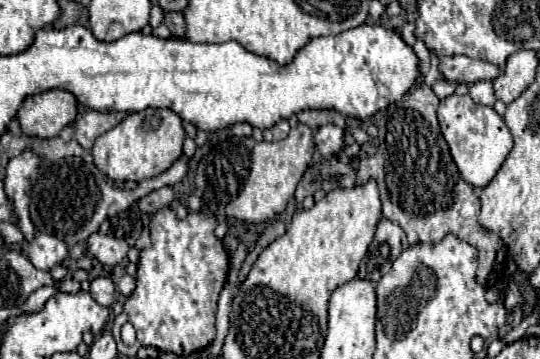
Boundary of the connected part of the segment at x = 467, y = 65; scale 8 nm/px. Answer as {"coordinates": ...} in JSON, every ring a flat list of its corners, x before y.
{"coordinates":[[465,55,443,57,439,63,439,73,449,83,475,83,481,79,495,79,501,73,501,67,489,65,487,61,477,61]]}

